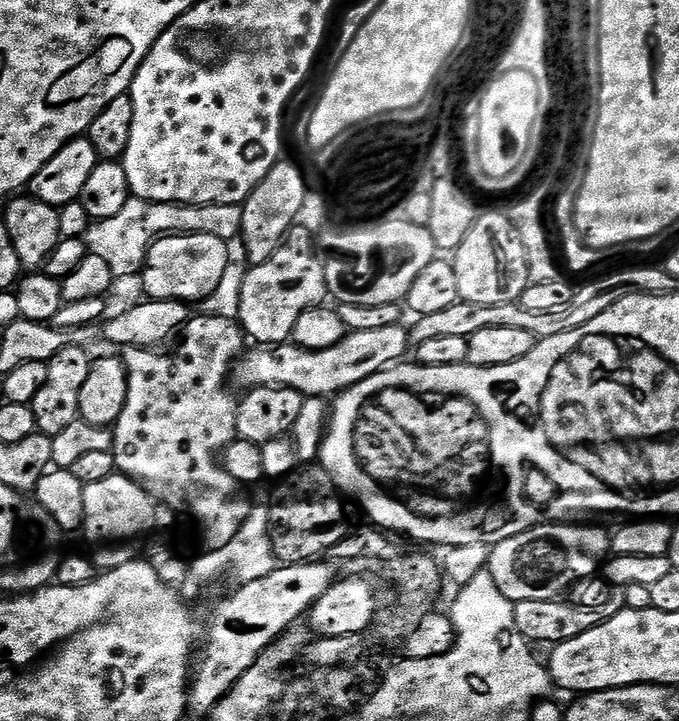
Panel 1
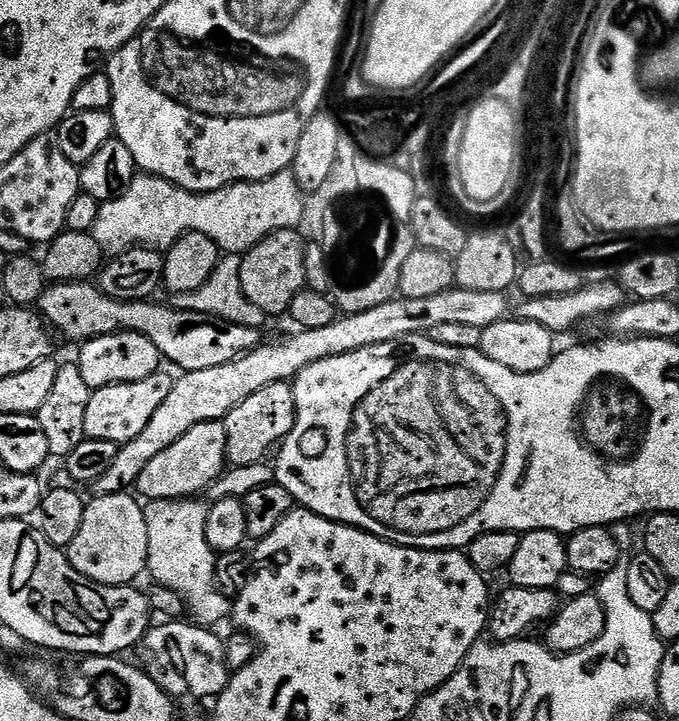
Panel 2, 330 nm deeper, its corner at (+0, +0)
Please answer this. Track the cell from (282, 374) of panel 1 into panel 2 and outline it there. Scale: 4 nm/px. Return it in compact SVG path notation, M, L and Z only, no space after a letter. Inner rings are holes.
M459 286L447 288L442 294L433 294L431 298L406 298L400 296L382 302L382 306L373 306L371 310L350 312L341 315L330 326L322 326L318 330L293 331L293 336L284 336L281 340L262 342L246 355L238 357L234 362L226 362L226 366L210 366L210 370L194 370L177 375L172 381L170 395L158 406L154 418L142 429L142 434L129 444L120 445L118 458L114 458L110 470L102 474L90 485L91 491L98 496L128 492L135 485L137 478L182 434L186 434L195 424L205 424L211 420L223 421L225 416L238 406L238 402L246 402L254 390L262 390L262 386L270 386L270 382L295 381L299 372L306 370L314 362L322 362L326 358L334 358L342 354L350 354L354 350L362 350L366 346L378 346L382 342L394 342L407 336L423 336L434 326L465 325L494 326L494 322L505 319L509 315L509 297L494 290L466 290Z

